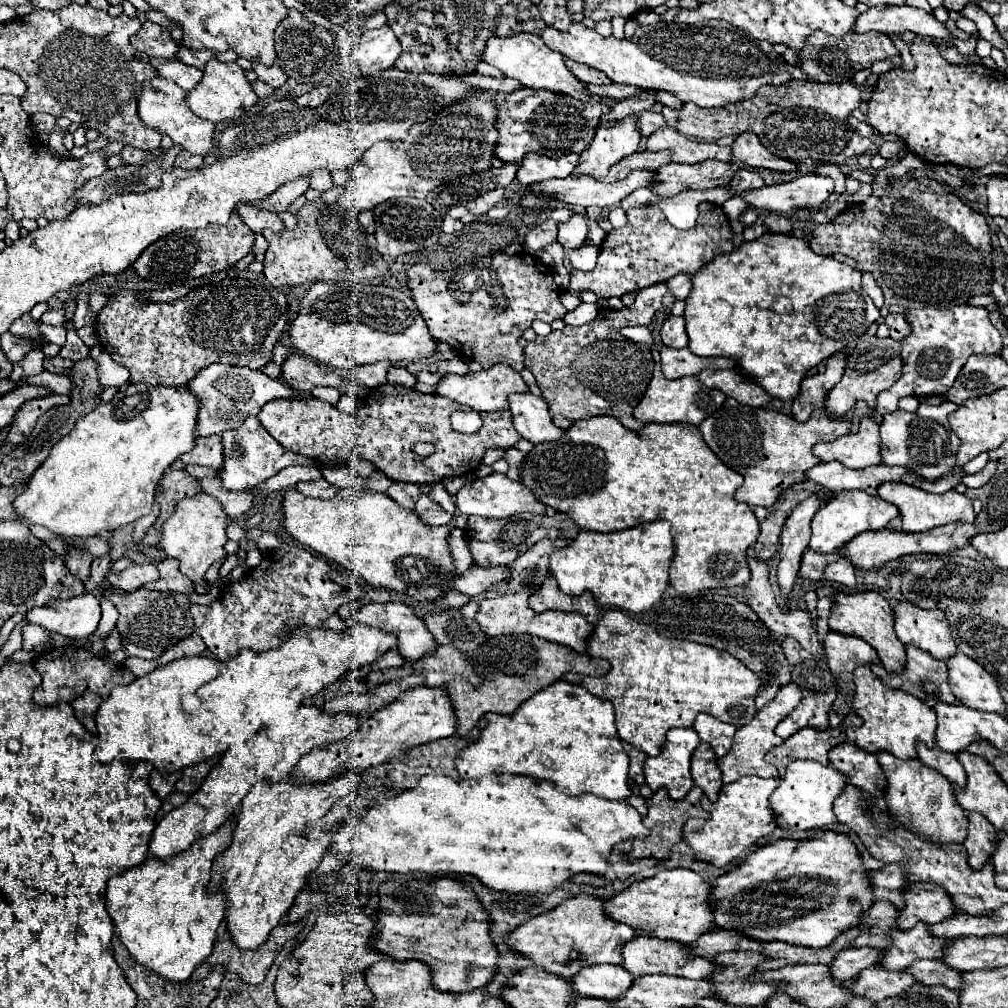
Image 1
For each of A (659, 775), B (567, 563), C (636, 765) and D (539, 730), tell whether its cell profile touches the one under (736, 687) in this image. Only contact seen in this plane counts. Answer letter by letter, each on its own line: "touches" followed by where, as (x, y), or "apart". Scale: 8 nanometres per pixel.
A: touches (664, 739)
B: touches (620, 609)
C: touches (636, 747)
D: touches (598, 698)

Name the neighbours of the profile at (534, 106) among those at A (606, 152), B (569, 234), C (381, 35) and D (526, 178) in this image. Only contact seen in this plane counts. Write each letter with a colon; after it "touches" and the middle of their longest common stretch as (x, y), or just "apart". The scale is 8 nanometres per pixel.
A: touches (591, 140)
B: apart
C: apart
D: touches (548, 155)

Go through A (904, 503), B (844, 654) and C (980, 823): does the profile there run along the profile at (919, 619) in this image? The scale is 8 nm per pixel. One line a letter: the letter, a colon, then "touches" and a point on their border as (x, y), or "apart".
A: apart
B: apart
C: apart

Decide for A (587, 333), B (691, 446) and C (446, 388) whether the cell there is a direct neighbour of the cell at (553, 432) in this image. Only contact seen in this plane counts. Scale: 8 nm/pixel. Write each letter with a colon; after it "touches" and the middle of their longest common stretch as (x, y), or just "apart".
A: touches (547, 405)
B: touches (551, 440)
C: touches (514, 393)

